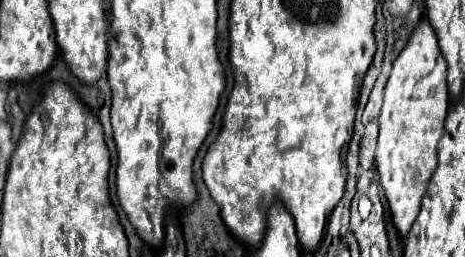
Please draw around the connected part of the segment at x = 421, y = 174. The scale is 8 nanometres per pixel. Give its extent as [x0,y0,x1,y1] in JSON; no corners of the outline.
[375,17,449,237]

